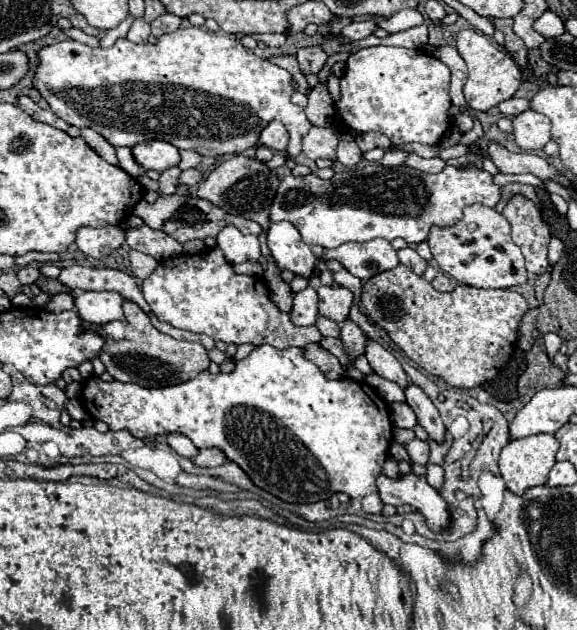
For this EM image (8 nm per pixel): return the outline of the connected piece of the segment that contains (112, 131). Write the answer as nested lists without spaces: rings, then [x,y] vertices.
[[[204,26],[178,28],[160,36],[154,44],[134,44],[126,38],[116,40],[110,48],[90,48],[72,38],[42,46],[38,50],[38,70],[32,86],[50,104],[50,110],[64,122],[78,128],[92,128],[102,134],[114,148],[134,146],[146,140],[164,140],[176,148],[196,150],[202,156],[242,154],[258,144],[260,132],[272,120],[280,120],[289,133],[288,155],[300,154],[302,138],[312,124],[304,108],[290,102],[294,92],[292,74],[266,58],[246,50],[232,34],[208,32]]]

